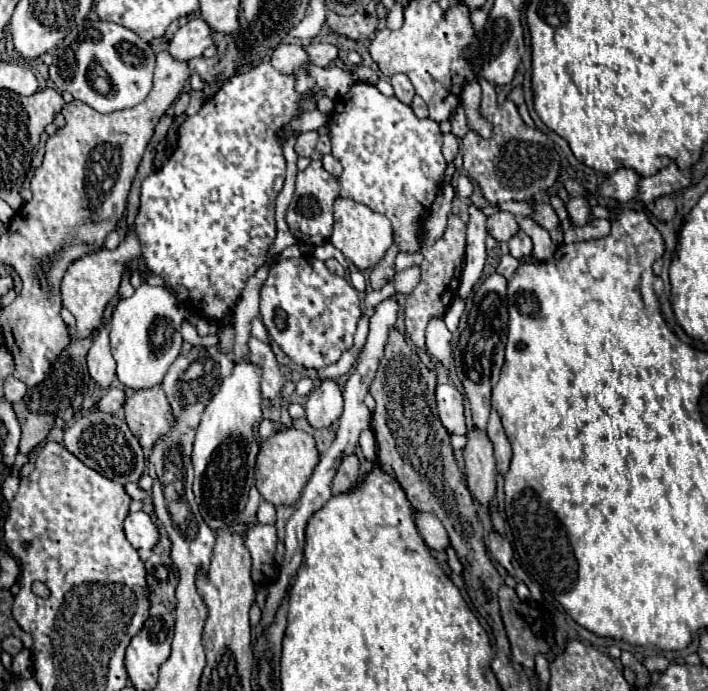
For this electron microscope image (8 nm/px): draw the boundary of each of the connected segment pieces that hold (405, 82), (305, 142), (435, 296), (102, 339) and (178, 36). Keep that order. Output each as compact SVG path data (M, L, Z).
M403 73L393 75L393 77L391 77L391 85L393 85L395 95L397 95L399 101L403 101L403 103L407 103L407 105L413 101L415 91L413 91L413 85L411 85L411 81L409 81L407 75L403 75Z
M307 131L307 133L299 133L297 135L297 143L295 143L295 151L299 157L311 157L311 153L315 151L317 145L317 131Z
M449 215L445 237L441 237L435 245L425 245L421 249L421 255L425 257L421 263L421 283L411 291L405 303L405 325L407 333L411 335L413 343L419 349L425 349L425 327L431 317L443 315L447 305L457 297L461 269L465 261L465 223L457 215Z
M109 321L95 329L93 333L93 345L87 353L87 367L89 375L97 383L99 389L105 389L115 379L115 359L111 355L109 347Z
M195 17L175 33L167 51L179 61L189 61L193 57L201 57L209 45L213 45L213 31L207 21Z

